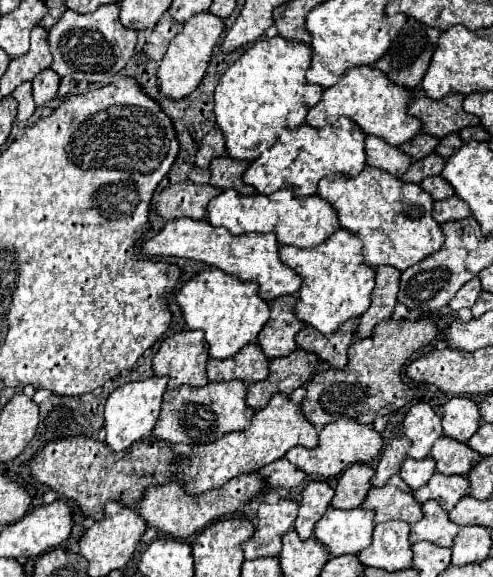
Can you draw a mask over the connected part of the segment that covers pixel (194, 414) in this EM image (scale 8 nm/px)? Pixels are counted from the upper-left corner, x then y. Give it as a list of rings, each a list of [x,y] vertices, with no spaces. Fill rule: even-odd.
[[[241,380],[229,382],[209,382],[207,386],[179,386],[167,390],[163,396],[163,406],[159,420],[153,428],[153,436],[170,444],[207,444],[221,438],[225,432],[245,430],[251,424],[253,408],[245,404],[245,384]]]

